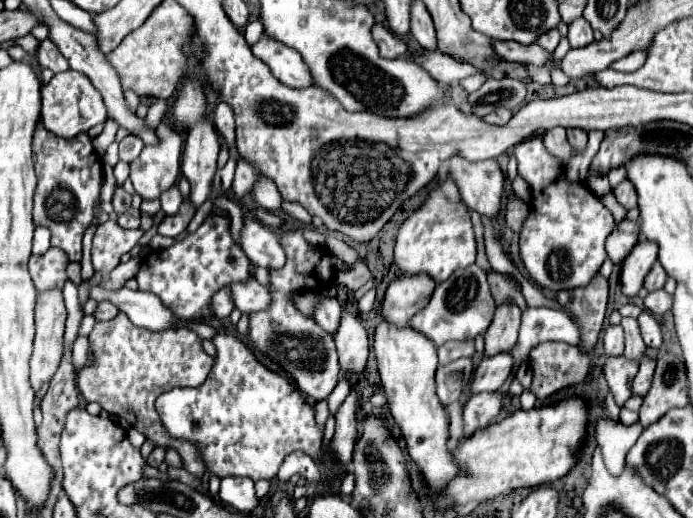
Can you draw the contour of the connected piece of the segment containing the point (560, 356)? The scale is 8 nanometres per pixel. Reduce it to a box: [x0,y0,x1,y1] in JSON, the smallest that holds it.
[530,341,590,401]

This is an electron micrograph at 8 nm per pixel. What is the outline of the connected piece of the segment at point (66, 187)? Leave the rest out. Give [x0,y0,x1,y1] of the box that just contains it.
[32,121,102,261]

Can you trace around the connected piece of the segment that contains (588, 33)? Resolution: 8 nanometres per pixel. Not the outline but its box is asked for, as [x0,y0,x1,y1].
[568,17,594,47]

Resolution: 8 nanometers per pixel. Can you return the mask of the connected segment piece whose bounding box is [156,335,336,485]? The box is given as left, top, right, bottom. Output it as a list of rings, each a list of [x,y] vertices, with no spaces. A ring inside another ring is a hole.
[[[216,335],[214,345],[218,349],[216,355],[216,365],[206,379],[204,385],[196,389],[170,389],[162,393],[156,399],[156,411],[160,413],[160,419],[166,427],[166,431],[172,437],[184,437],[184,439],[194,439],[202,445],[202,455],[206,459],[206,467],[212,475],[218,477],[250,477],[252,481],[258,479],[272,479],[276,477],[280,465],[284,463],[286,455],[294,451],[302,451],[316,465],[322,467],[322,483],[332,485],[336,481],[336,469],[332,457],[328,459],[322,451],[322,441],[324,441],[324,427],[316,423],[316,409],[310,405],[298,387],[284,375],[268,369],[262,365],[254,351],[240,341],[238,337],[228,337],[228,335]]]

